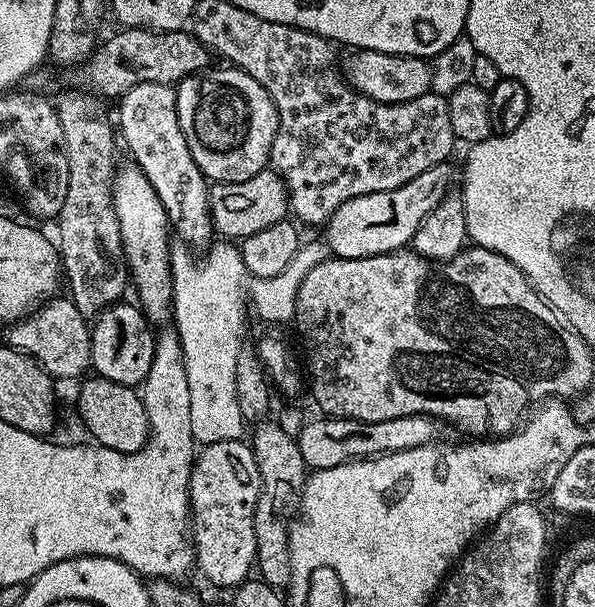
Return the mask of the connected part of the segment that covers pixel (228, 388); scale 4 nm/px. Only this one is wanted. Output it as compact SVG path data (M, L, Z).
M216 240L211 243L203 251L204 254L200 258L200 262L196 262L196 258L191 249L184 244L176 244L171 247L170 253L172 255L172 317L171 321L174 323L176 334L180 338L182 346L182 356L186 364L186 380L190 384L190 428L192 429L192 437L196 439L197 443L209 446L215 442L222 440L240 440L245 437L244 429L246 423L242 412L238 412L238 396L234 392L234 368L238 368L238 352L245 349L246 342L244 342L244 329L248 326L248 302L252 305L252 310L264 322L288 322L293 321L296 312L296 301L298 300L298 288L302 288L302 280L306 280L306 272L310 272L310 268L314 268L318 263L323 262L326 257L326 246L323 241L308 242L305 241L298 248L298 252L294 252L294 260L290 260L290 264L286 264L286 269L283 272L278 272L278 276L266 276L265 278L253 278L250 271L246 268L246 264L240 255L239 245L233 244L228 240Z

